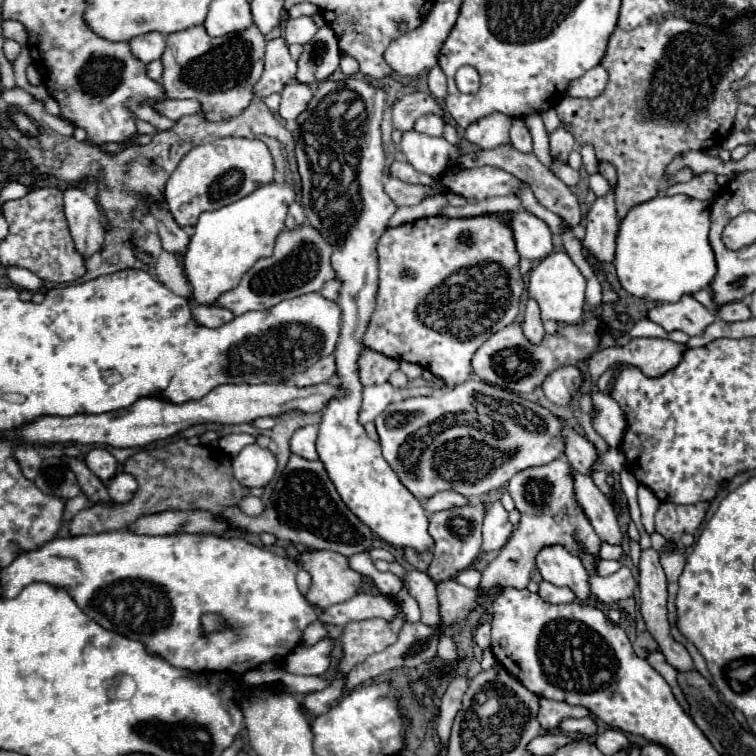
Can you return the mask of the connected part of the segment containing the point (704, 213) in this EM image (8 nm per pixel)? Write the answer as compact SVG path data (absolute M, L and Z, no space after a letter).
M656 196L638 204L622 220L616 240L616 274L626 292L656 302L678 302L684 294L706 290L716 276L708 240L710 204L688 196Z

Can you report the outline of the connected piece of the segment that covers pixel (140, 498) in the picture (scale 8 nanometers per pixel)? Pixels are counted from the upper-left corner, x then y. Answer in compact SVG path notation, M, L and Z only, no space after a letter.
M184 438L170 442L156 450L140 450L124 464L124 472L138 480L138 492L128 504L108 506L100 504L78 512L70 522L70 534L100 534L122 530L136 522L144 514L156 514L166 510L206 510L220 514L228 506L240 504L246 490L232 476L230 456L216 446L190 446Z

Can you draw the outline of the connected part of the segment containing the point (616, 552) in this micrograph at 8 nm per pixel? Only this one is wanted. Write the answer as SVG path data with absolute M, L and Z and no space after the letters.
M602 544L602 548L600 548L600 556L604 558L604 560L620 560L620 556L622 556L622 546L610 546L610 544Z

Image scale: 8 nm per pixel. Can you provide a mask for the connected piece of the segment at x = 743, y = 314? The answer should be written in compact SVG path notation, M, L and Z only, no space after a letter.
M728 302L716 310L716 316L720 316L724 322L740 322L750 318L750 310L744 302Z

